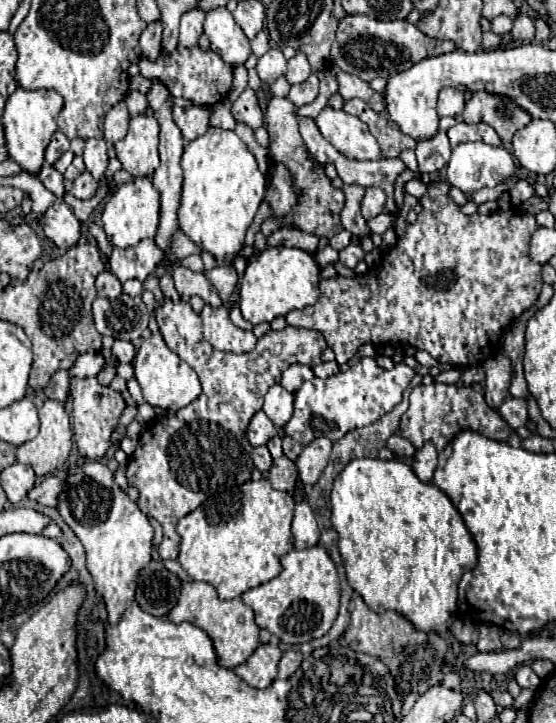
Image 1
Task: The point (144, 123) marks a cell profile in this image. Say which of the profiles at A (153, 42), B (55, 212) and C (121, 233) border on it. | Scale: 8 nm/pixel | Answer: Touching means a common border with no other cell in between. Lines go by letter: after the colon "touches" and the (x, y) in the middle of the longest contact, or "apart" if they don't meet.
A: apart
B: apart
C: touches (142, 175)

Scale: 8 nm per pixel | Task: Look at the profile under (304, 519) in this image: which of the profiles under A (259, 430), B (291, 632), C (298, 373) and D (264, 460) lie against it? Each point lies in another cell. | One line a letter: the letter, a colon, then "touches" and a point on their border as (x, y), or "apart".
A: apart
B: touches (306, 548)
C: apart
D: apart

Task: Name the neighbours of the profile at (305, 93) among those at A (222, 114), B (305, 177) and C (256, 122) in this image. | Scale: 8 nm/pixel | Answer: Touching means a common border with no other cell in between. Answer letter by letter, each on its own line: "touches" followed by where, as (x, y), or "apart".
A: apart
B: touches (291, 102)
C: apart

